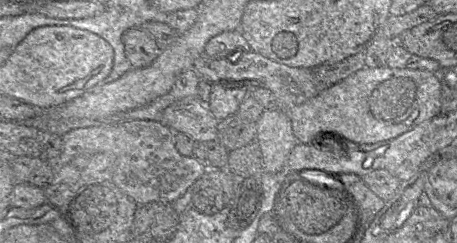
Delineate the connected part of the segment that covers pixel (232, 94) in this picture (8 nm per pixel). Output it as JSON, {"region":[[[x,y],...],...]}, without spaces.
{"region":[[[212,83],[207,107],[211,114],[220,121],[236,113],[247,94],[248,91],[240,85]]]}

